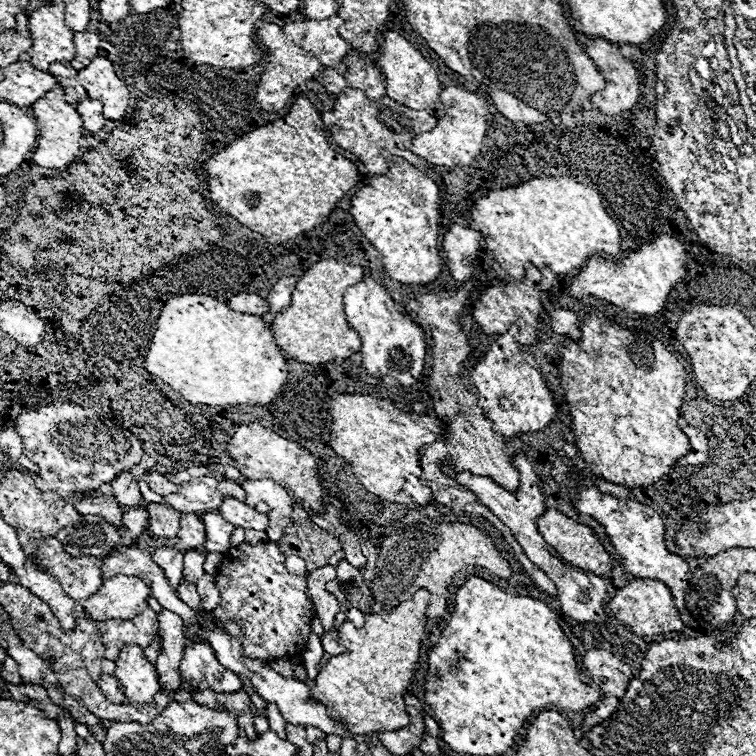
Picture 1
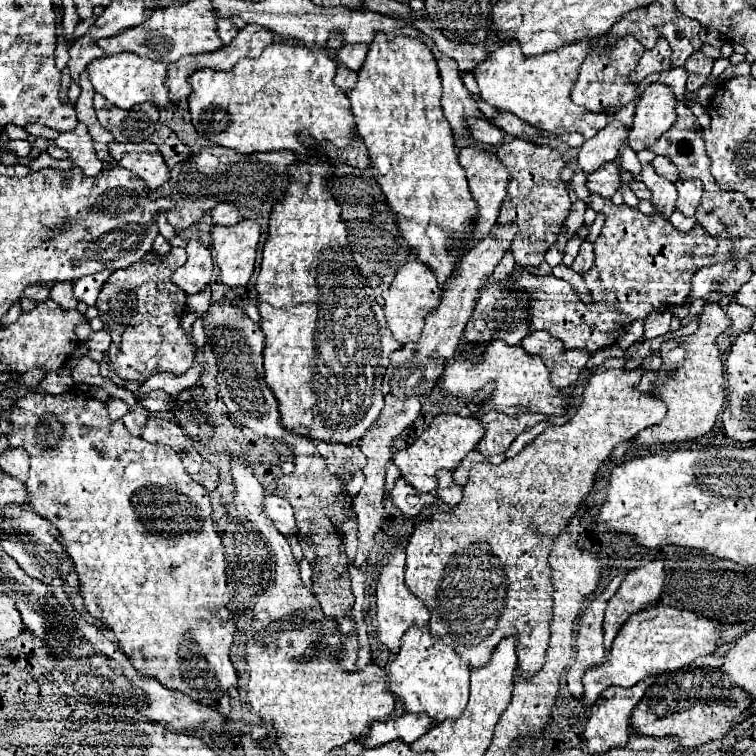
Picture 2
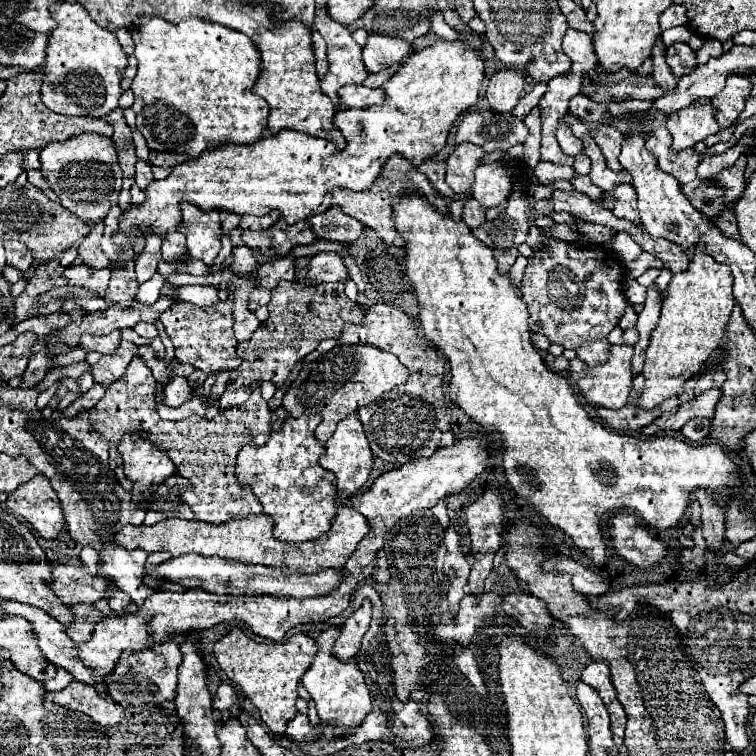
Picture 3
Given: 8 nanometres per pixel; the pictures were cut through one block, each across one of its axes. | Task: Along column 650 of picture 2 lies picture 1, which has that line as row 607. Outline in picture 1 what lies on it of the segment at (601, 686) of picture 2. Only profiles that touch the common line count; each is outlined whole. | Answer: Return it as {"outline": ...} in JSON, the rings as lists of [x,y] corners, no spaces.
{"outline":[[[634,578],[630,584],[626,584],[624,588],[620,588],[616,592],[616,596],[608,602],[608,608],[612,610],[616,620],[622,626],[626,626],[626,630],[630,630],[634,636],[640,636],[640,638],[684,630],[684,624],[680,620],[680,612],[672,604],[672,594],[670,594],[668,586],[664,586],[658,580]]]}

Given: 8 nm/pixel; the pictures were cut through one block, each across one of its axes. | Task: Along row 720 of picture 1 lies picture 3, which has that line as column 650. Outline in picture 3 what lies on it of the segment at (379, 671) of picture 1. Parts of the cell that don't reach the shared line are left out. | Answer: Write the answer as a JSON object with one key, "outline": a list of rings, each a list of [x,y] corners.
{"outline":[[[696,244],[690,268],[672,276],[668,296],[662,302],[660,320],[646,350],[642,372],[646,384],[642,396],[638,398],[638,408],[652,410],[660,402],[682,394],[684,382],[696,376],[710,358],[712,350],[720,346],[732,308],[732,274],[728,266],[718,264],[710,254],[704,252],[702,244]]]}

